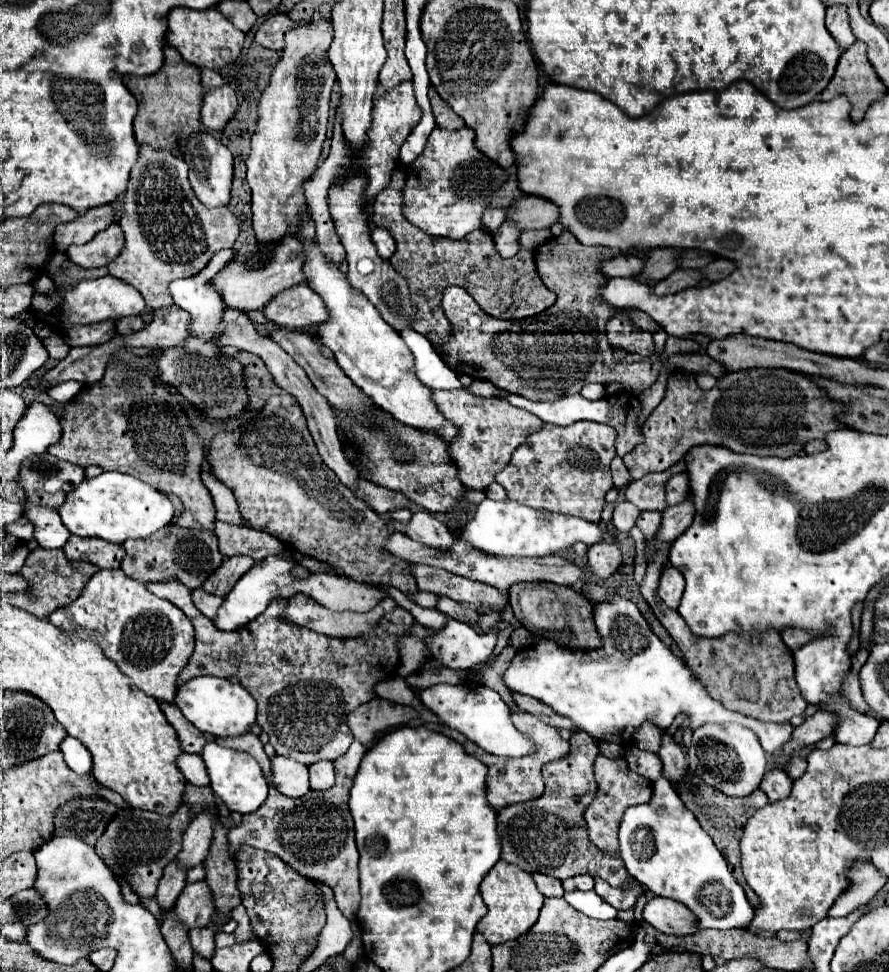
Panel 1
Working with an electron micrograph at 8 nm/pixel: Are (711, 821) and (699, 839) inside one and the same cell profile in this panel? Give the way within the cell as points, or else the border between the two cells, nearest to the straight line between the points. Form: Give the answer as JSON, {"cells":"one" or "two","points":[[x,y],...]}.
{"cells":"two","points":[[675,786],[685,806],[695,815],[695,818],[701,823],[701,826],[713,839],[715,846],[725,857],[731,874],[743,887],[749,902]]}

